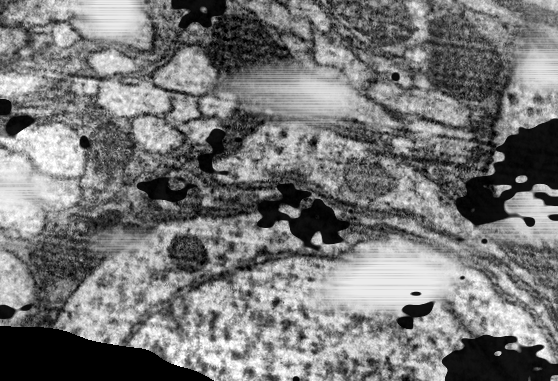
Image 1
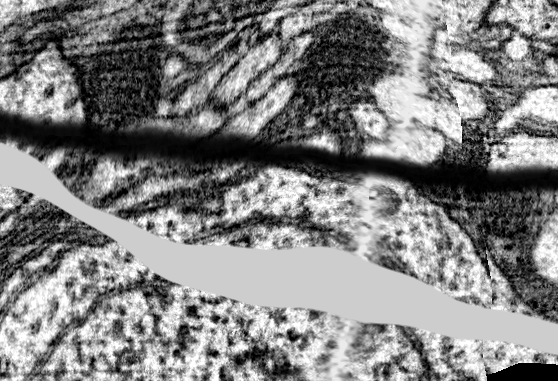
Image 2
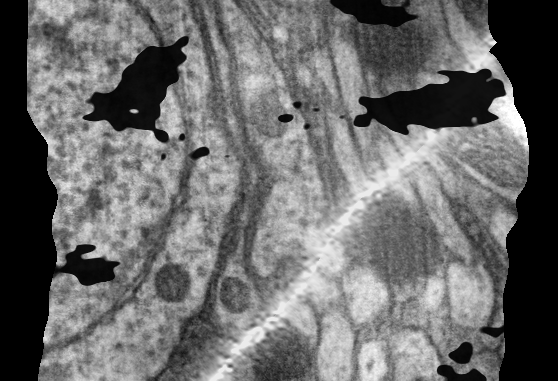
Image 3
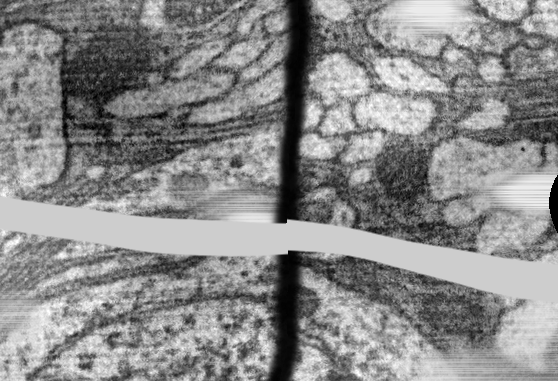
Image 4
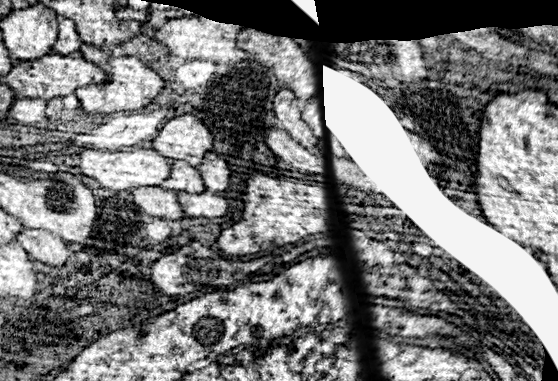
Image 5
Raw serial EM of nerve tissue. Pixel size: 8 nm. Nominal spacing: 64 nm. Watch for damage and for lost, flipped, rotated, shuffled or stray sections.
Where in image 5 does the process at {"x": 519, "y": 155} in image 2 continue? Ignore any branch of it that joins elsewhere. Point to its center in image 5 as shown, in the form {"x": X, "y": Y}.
{"x": 60, "y": 204}

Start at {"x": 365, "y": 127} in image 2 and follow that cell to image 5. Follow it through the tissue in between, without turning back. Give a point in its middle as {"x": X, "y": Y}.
{"x": 215, "y": 171}

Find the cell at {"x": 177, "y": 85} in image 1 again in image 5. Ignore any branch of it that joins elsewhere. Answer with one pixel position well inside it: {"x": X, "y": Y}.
{"x": 183, "y": 137}

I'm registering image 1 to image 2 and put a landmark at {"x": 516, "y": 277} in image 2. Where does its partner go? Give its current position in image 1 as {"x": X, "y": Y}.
{"x": 40, "y": 314}

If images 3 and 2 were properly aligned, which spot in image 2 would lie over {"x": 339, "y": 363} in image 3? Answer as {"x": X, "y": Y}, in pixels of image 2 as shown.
{"x": 468, "y": 96}

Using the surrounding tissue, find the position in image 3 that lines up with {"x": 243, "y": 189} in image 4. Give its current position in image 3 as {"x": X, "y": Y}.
{"x": 265, "y": 171}

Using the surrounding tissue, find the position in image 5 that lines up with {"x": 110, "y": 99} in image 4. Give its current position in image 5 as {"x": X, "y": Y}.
{"x": 443, "y": 157}

